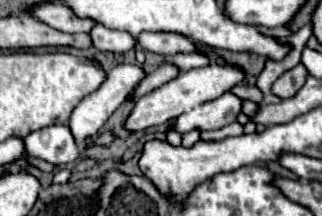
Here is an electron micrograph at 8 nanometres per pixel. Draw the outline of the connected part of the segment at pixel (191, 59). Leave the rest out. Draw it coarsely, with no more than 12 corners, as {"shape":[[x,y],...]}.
{"shape":[[198,52],[166,56],[180,72],[206,66],[210,60]]}

